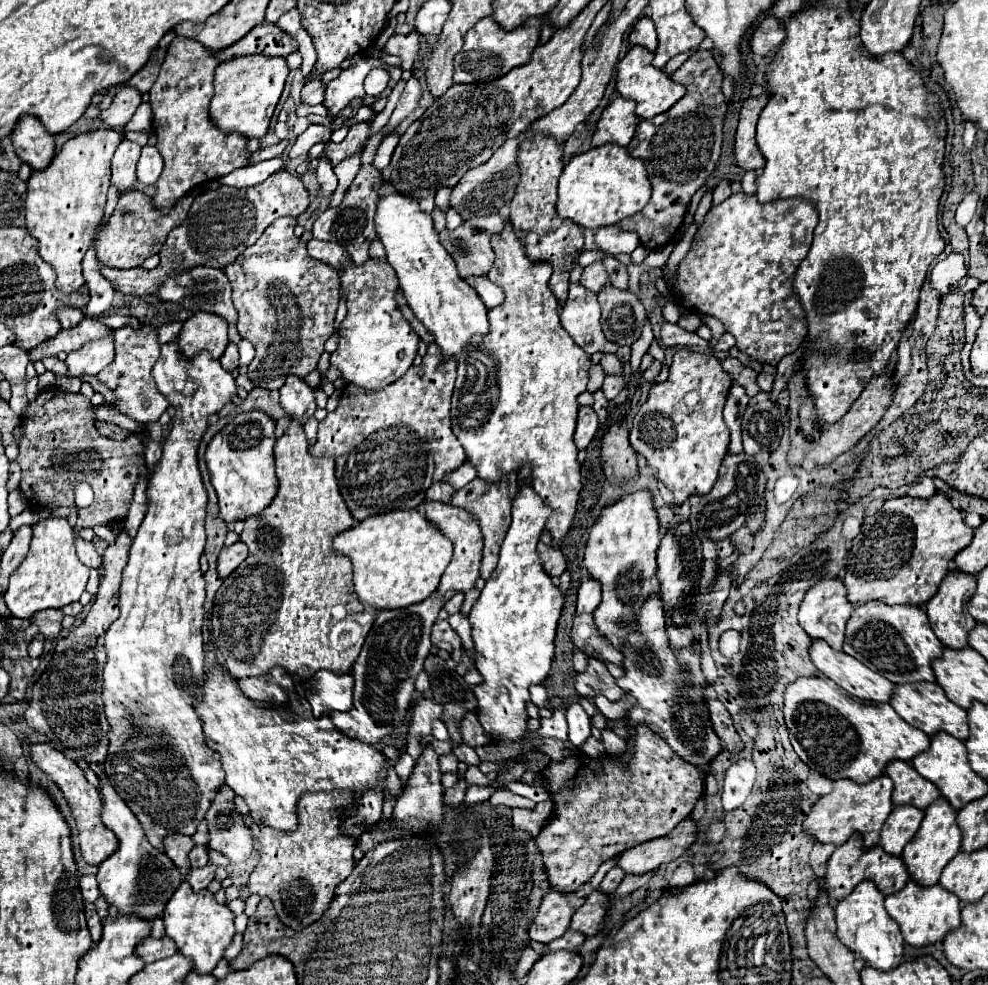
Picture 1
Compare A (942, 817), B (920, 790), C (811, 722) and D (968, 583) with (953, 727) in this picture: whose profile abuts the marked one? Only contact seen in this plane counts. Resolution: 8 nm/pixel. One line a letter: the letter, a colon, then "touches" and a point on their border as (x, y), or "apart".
A: apart
B: apart
C: touches (908, 722)
D: apart

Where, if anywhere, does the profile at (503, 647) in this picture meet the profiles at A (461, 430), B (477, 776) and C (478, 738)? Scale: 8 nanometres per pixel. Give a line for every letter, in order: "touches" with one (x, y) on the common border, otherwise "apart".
A: touches (543, 502)
B: apart
C: touches (482, 726)

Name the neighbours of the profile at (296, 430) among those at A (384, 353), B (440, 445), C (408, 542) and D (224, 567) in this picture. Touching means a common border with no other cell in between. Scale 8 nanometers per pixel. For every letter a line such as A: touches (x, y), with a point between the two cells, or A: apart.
A: apart
B: touches (336, 479)
C: touches (352, 569)
D: touches (243, 561)

